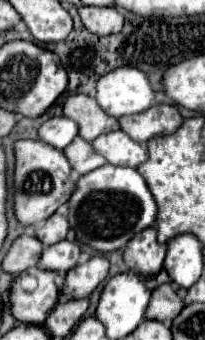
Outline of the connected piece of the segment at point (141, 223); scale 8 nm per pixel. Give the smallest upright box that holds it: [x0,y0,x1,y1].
[68,164,156,252]

